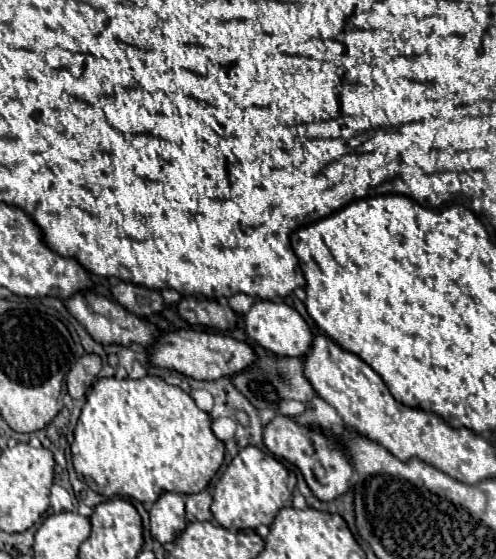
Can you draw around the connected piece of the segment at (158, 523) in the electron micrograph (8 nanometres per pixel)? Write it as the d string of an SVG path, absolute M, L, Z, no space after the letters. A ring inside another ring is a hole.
M162 493L150 509L150 529L158 543L174 541L186 529L184 499L178 493Z

